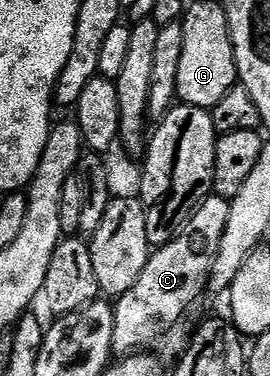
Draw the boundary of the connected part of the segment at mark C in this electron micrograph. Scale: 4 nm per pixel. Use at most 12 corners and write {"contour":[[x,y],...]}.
{"contour":[[208,197],[115,302],[116,355],[164,337],[209,288],[231,200]]}

